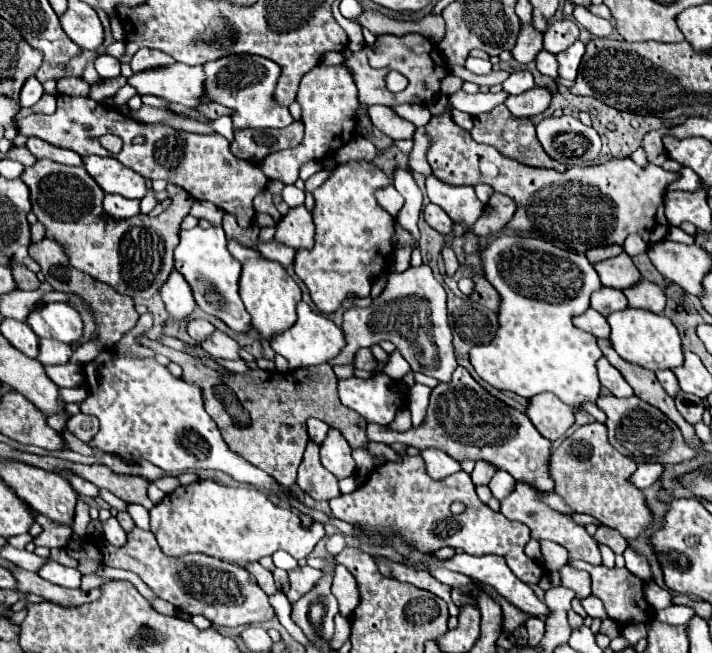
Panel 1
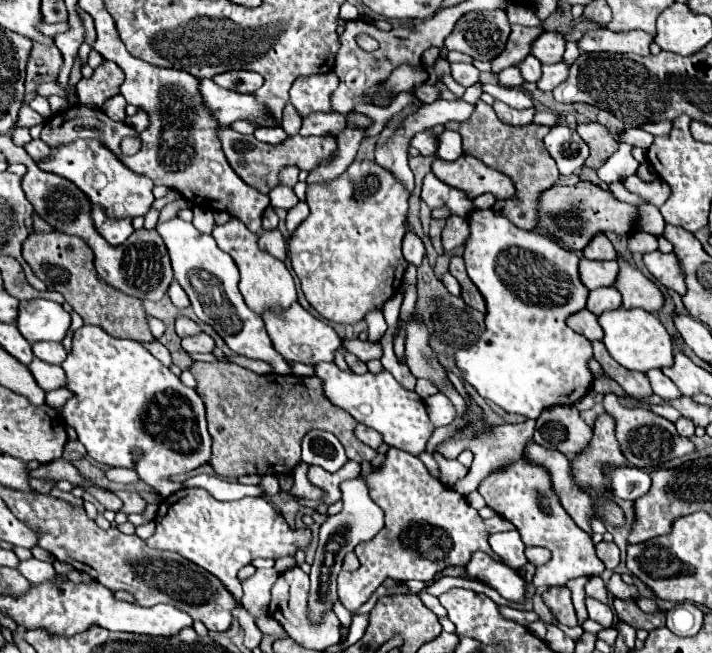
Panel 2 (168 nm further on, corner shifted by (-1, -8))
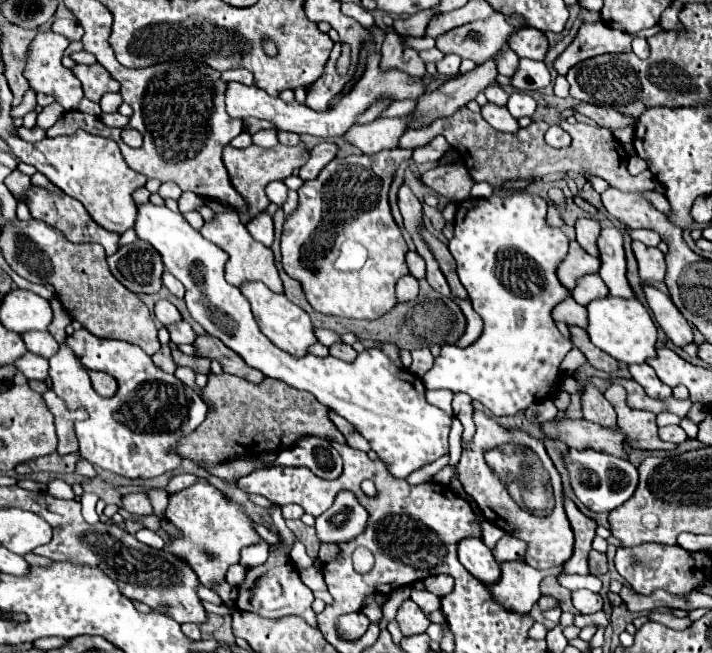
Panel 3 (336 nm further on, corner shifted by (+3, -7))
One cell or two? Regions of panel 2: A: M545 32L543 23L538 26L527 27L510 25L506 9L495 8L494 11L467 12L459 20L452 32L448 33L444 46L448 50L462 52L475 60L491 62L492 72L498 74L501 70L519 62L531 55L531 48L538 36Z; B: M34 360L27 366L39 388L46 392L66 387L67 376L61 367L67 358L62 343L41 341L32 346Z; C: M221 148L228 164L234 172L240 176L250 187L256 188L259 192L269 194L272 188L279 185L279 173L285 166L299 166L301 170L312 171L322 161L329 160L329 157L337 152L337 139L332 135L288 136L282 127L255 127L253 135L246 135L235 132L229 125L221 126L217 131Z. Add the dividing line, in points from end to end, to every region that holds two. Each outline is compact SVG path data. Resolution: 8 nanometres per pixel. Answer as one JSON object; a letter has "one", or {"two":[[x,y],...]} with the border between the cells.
{"A":{"two":[[511,25],[505,47],[492,62]]},"B":{"two":[[34,357],[38,357],[48,363],[60,365]]},"C":{"two":[[253,135],[262,141],[274,144],[288,138]]}}

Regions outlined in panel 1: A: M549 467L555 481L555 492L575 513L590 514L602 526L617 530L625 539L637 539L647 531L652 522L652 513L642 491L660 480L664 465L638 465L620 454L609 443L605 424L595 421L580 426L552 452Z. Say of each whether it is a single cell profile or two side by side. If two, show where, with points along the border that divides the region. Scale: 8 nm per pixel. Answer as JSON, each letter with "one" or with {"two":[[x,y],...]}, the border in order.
{"A":{"two":[[637,464],[627,478],[634,486],[642,490]]}}

